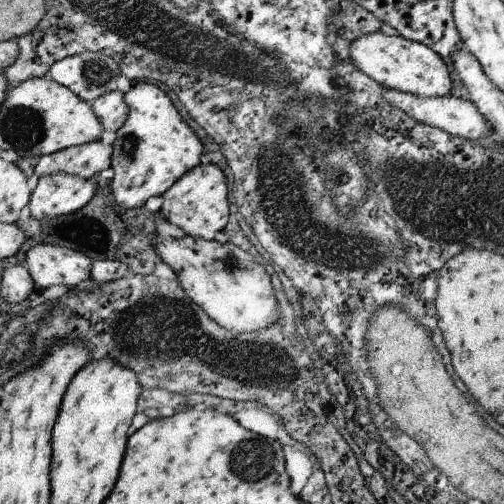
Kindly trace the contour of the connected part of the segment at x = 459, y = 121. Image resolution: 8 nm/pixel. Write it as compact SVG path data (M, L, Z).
M383 88L381 92L383 100L387 100L393 108L405 112L407 116L411 116L413 120L421 122L421 124L427 124L431 128L437 128L437 130L443 130L445 134L449 136L455 136L455 138L465 138L465 140L479 140L479 138L485 138L489 132L493 132L491 124L485 120L485 116L477 110L477 106L469 100L461 100L461 98L455 98L453 94L449 96L431 96L431 98L419 98L415 94L407 94L407 92L399 92L399 90L393 90L393 88Z

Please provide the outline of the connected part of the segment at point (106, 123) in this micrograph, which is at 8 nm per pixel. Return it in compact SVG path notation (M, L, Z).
M111 92L111 94L103 94L101 98L97 98L95 102L89 104L95 112L95 116L99 118L99 122L103 124L103 128L107 132L117 132L129 116L129 106L125 102L125 94L123 92Z

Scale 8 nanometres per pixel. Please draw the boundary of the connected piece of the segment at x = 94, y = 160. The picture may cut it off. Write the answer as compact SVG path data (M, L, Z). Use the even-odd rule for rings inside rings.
M99 140L99 142L89 142L87 146L73 146L69 150L59 150L55 154L41 156L27 184L33 190L41 176L49 176L57 172L93 180L93 176L111 168L111 154L113 154L113 144L107 146L101 144Z

